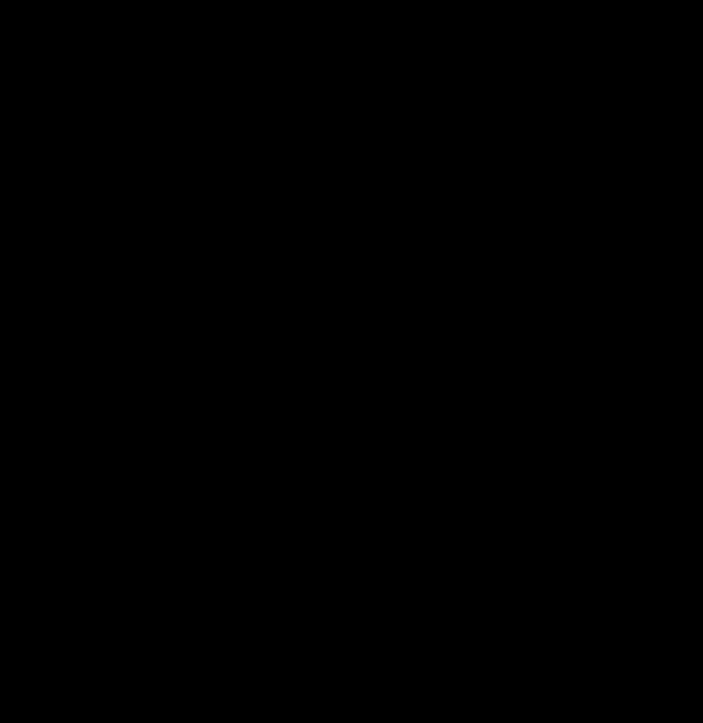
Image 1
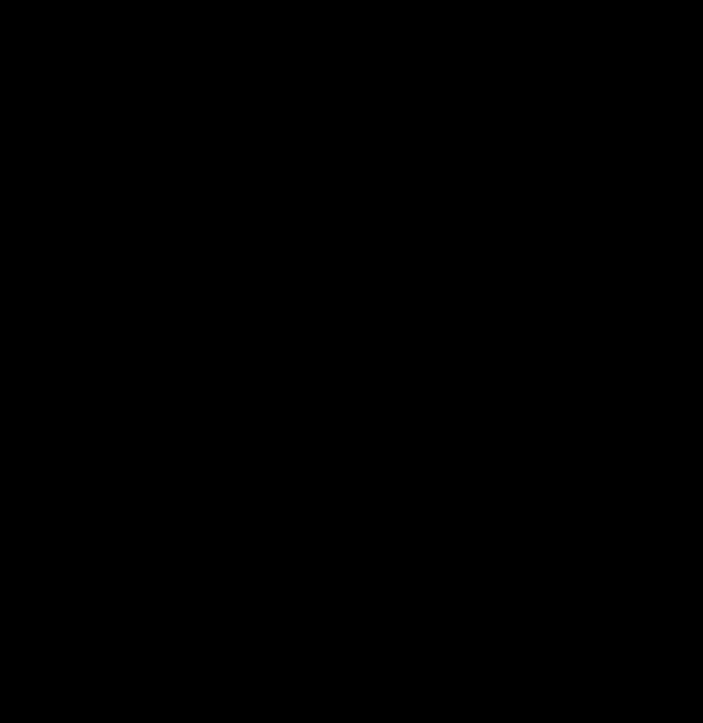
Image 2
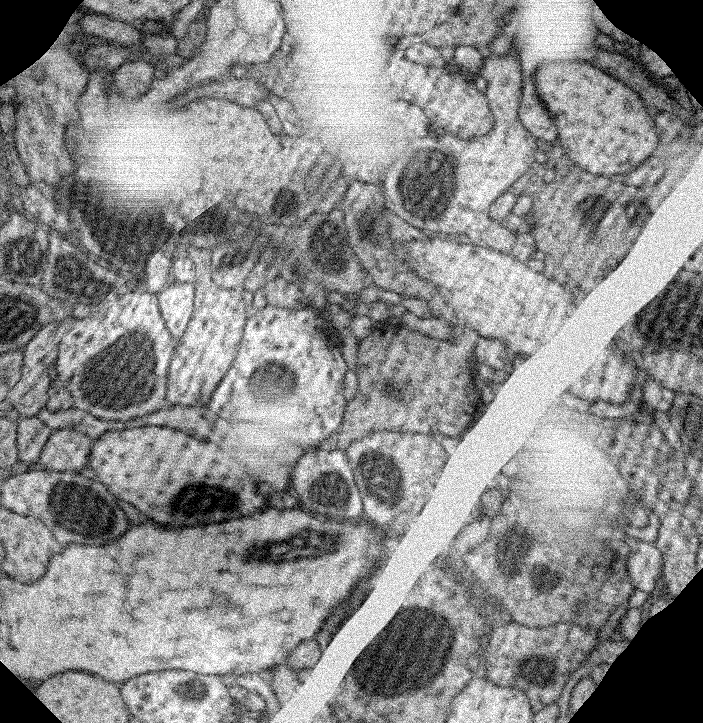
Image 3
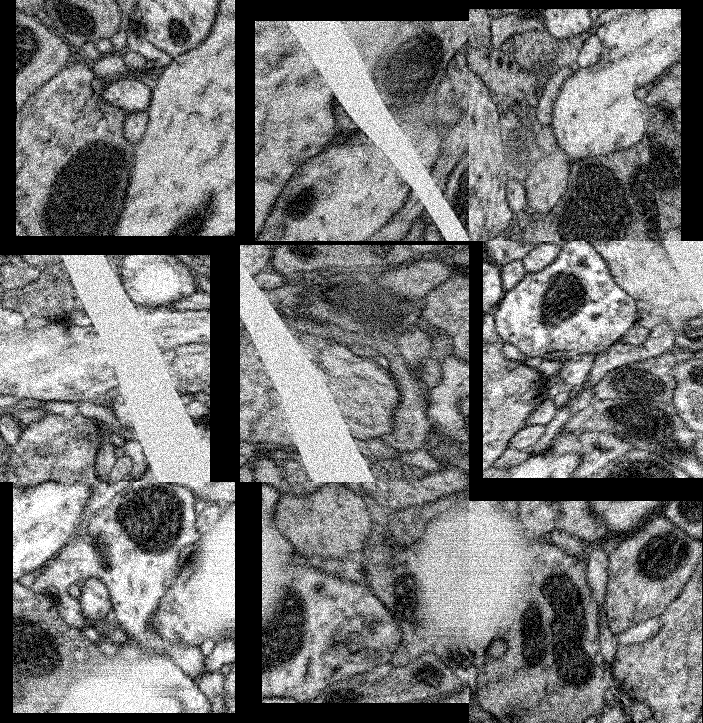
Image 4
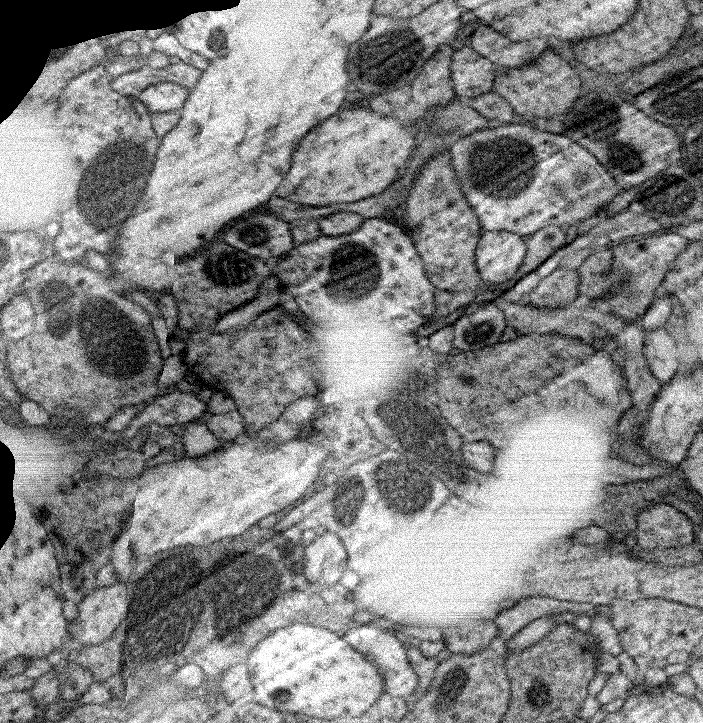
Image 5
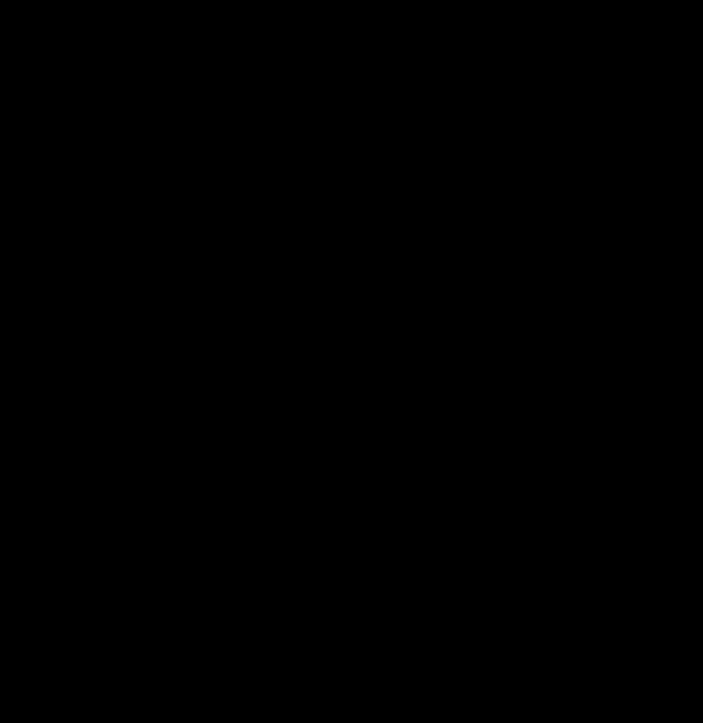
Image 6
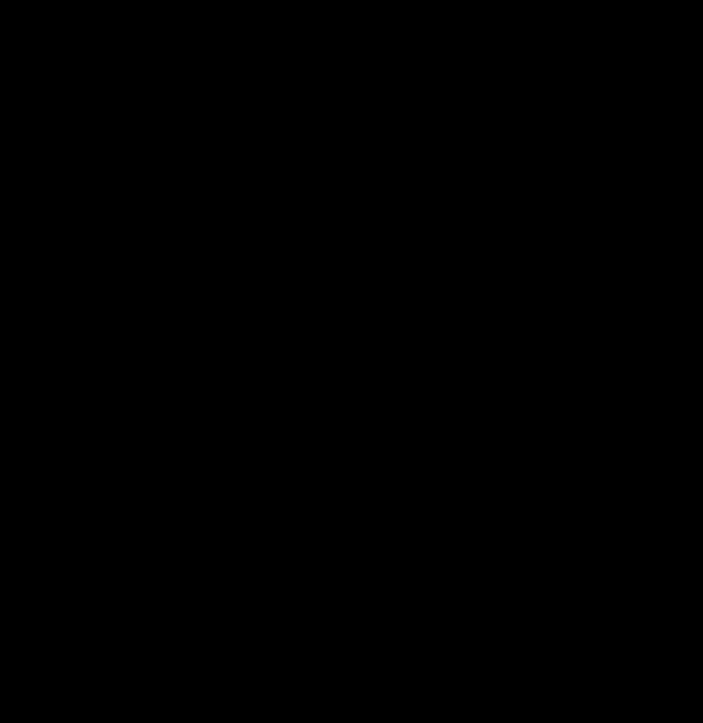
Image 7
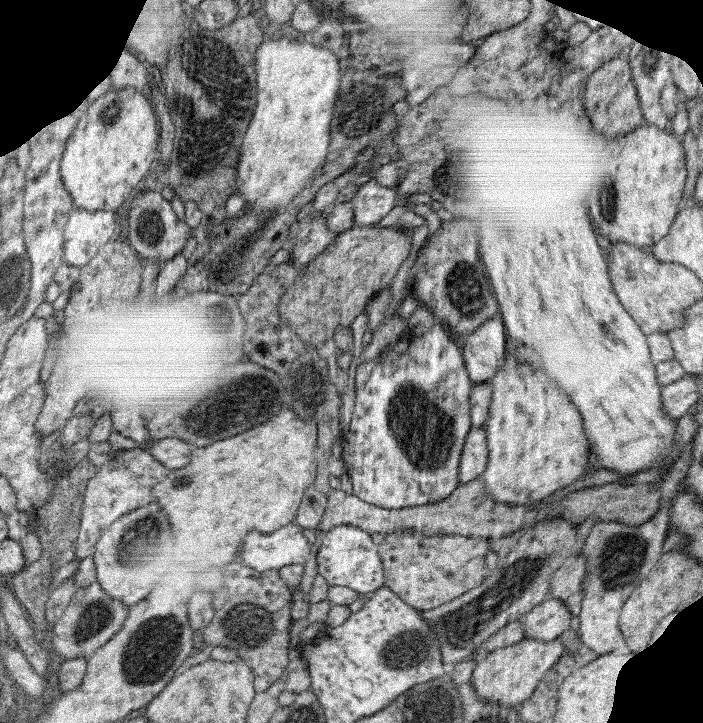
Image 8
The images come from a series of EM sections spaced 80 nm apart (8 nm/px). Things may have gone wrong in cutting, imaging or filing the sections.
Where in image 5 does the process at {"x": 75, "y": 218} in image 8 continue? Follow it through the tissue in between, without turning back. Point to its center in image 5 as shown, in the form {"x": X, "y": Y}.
{"x": 386, "y": 653}

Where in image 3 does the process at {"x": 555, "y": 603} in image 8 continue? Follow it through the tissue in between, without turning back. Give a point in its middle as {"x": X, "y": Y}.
{"x": 34, "y": 434}

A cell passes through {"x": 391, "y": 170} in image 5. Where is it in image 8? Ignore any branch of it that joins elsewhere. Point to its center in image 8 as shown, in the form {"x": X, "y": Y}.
{"x": 536, "y": 454}

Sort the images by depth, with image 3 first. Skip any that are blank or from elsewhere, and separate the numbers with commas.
3, 4, 5, 8

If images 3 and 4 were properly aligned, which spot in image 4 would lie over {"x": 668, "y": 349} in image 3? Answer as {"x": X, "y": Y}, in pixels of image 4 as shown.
{"x": 575, "y": 181}

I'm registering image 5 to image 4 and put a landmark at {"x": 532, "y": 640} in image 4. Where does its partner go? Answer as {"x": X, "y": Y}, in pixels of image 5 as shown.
{"x": 55, "y": 316}

